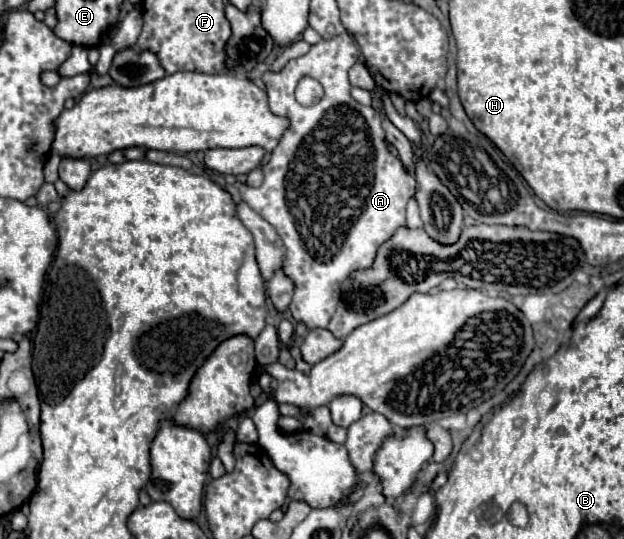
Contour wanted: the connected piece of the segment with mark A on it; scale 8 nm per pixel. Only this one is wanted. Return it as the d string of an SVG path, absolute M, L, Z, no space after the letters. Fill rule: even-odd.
M343 32L335 38L321 40L311 46L311 50L295 60L289 60L281 72L265 72L263 80L267 86L269 108L273 114L289 120L281 142L271 152L271 160L263 166L265 180L259 188L239 186L241 200L247 202L259 216L263 216L281 236L285 246L283 272L295 284L293 300L289 312L295 322L311 328L325 328L335 314L339 300L339 286L349 276L349 272L371 266L377 246L383 244L395 228L405 224L405 206L411 196L415 196L415 178L405 170L401 160L391 154L385 144L385 132L381 128L381 118L373 106L361 106L351 96L351 84L347 78L349 68L359 60L359 48L355 40ZM303 76L311 76L325 88L325 98L315 106L301 106L295 100L295 86Z

